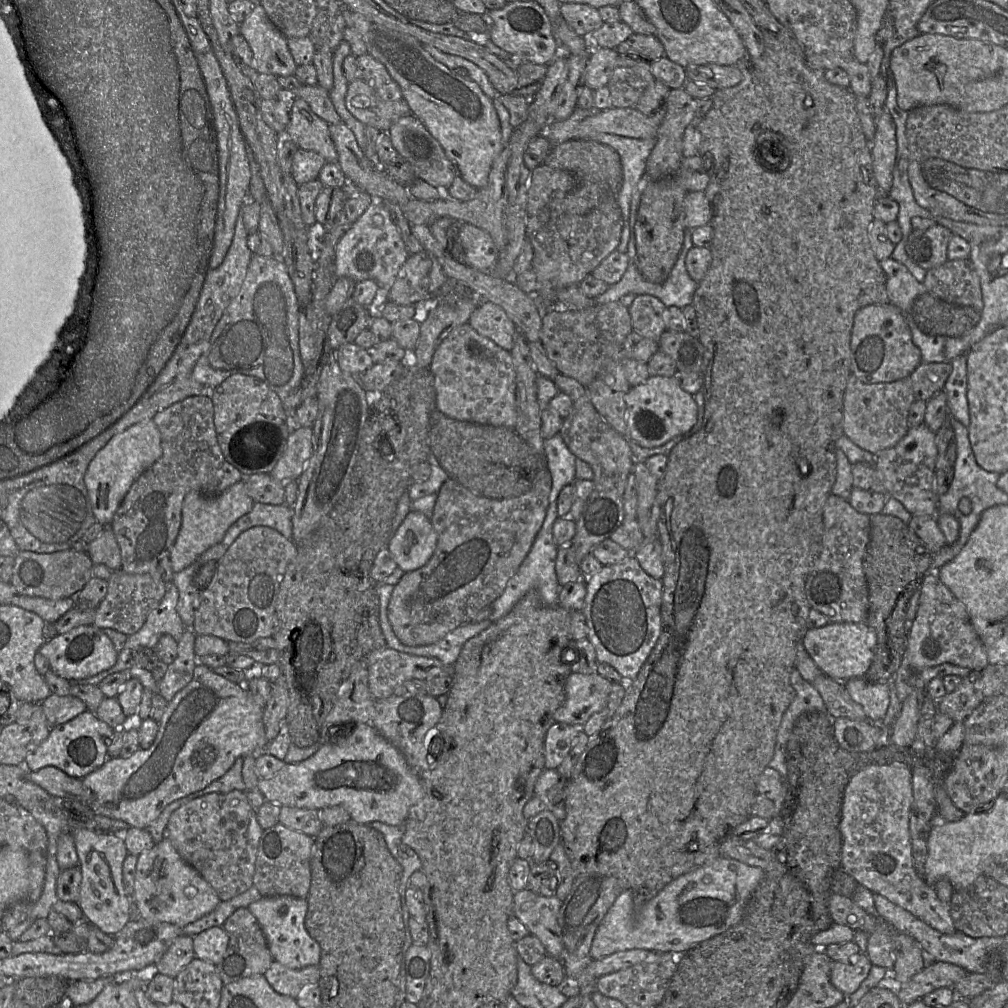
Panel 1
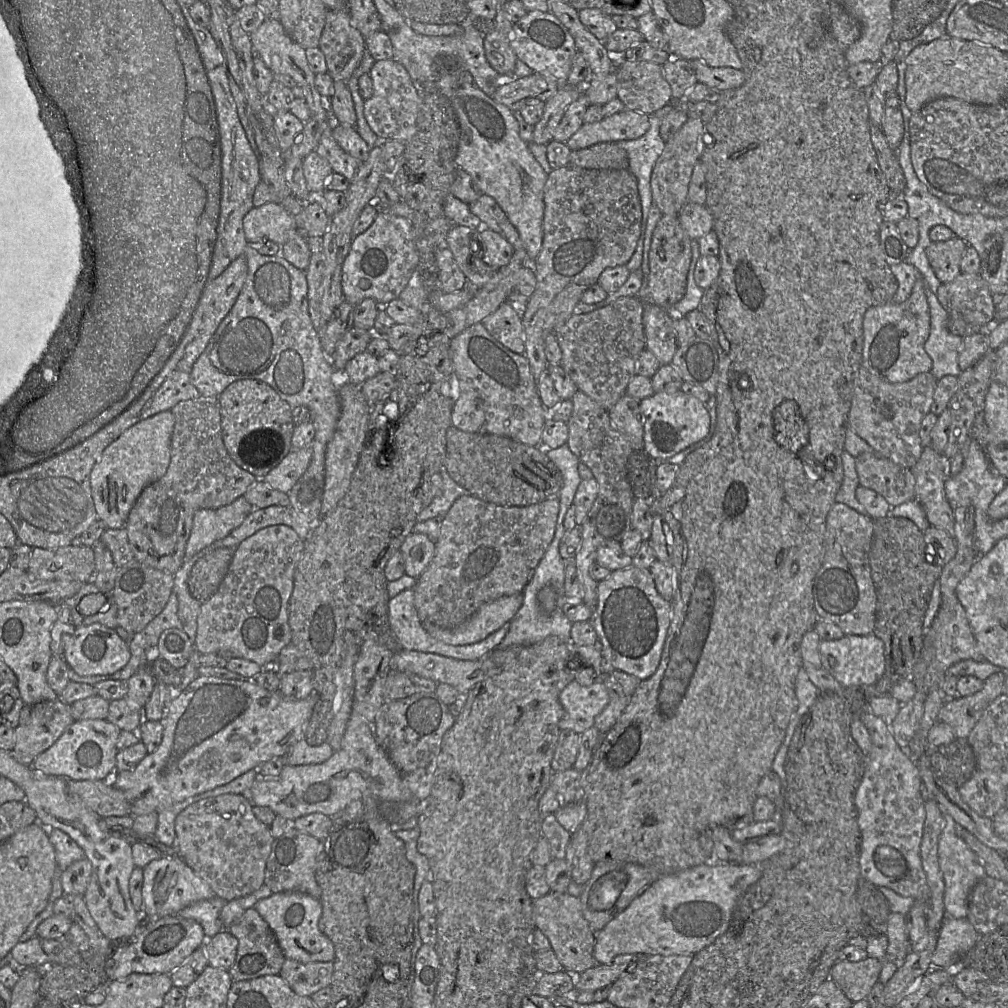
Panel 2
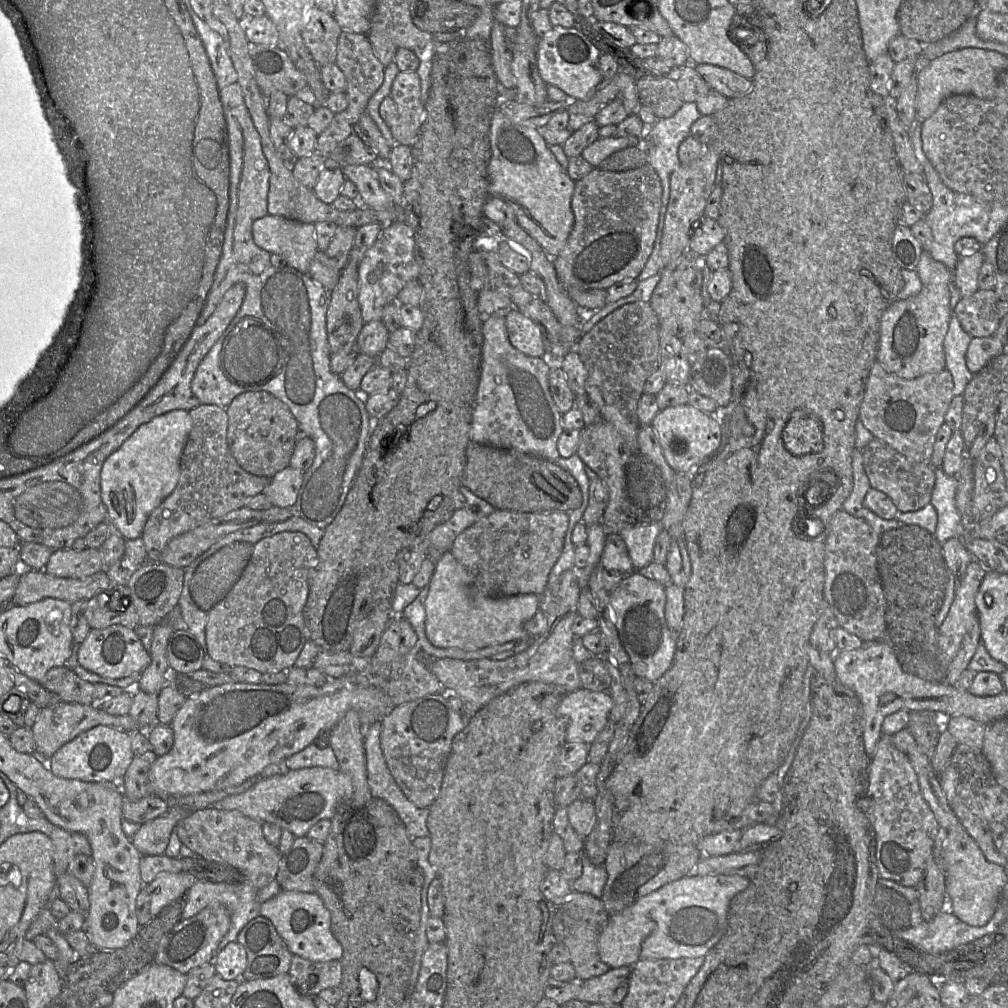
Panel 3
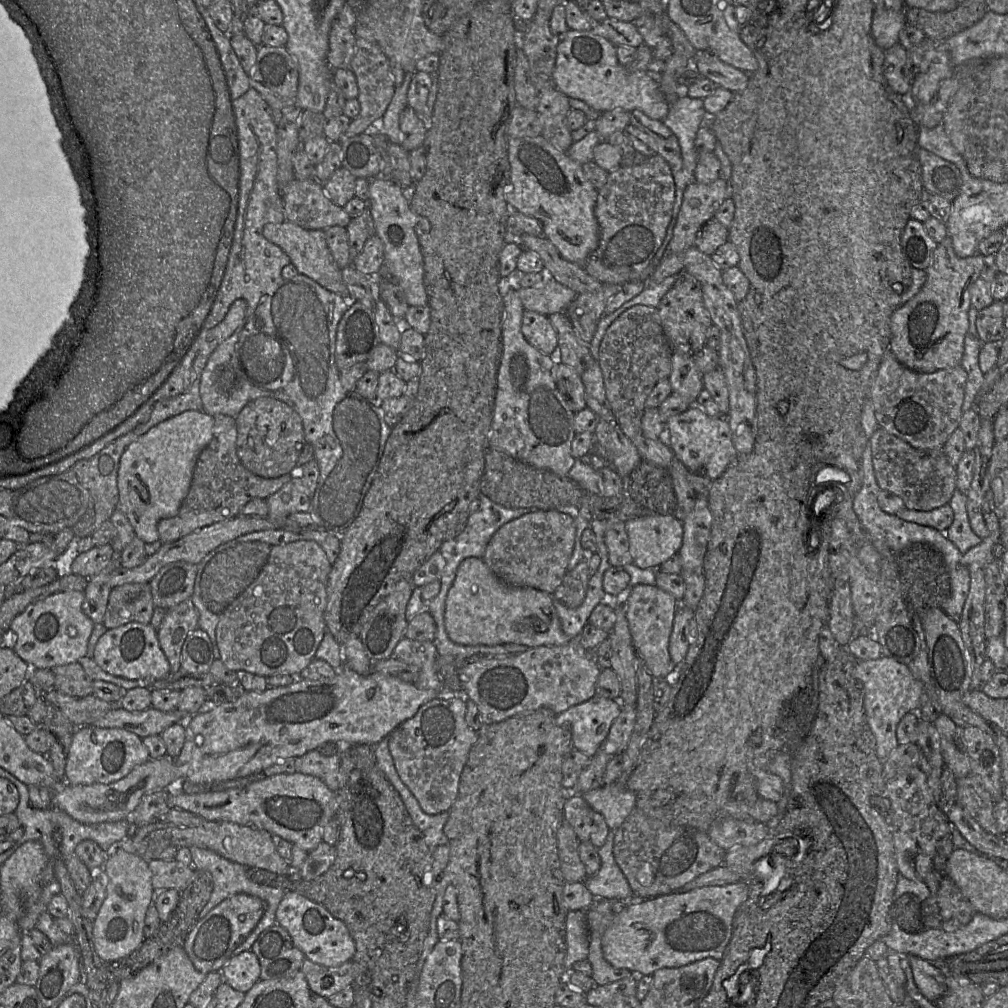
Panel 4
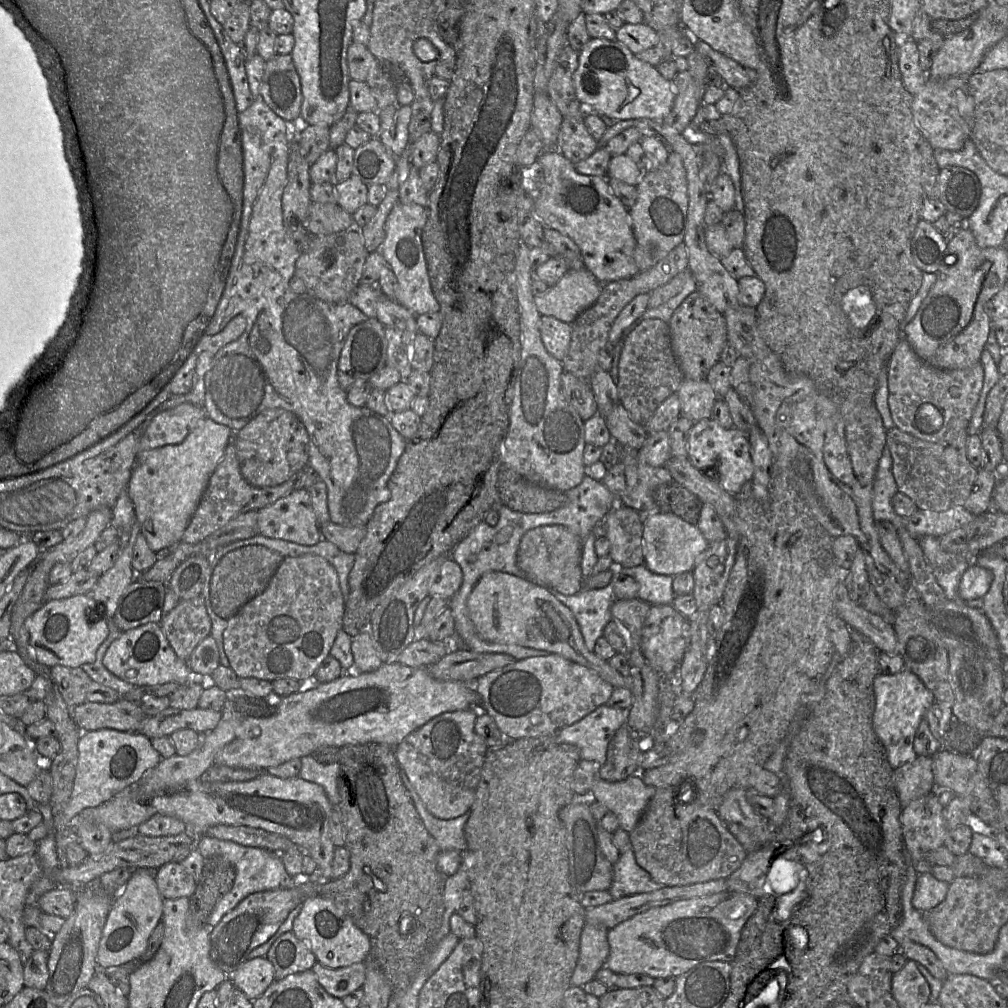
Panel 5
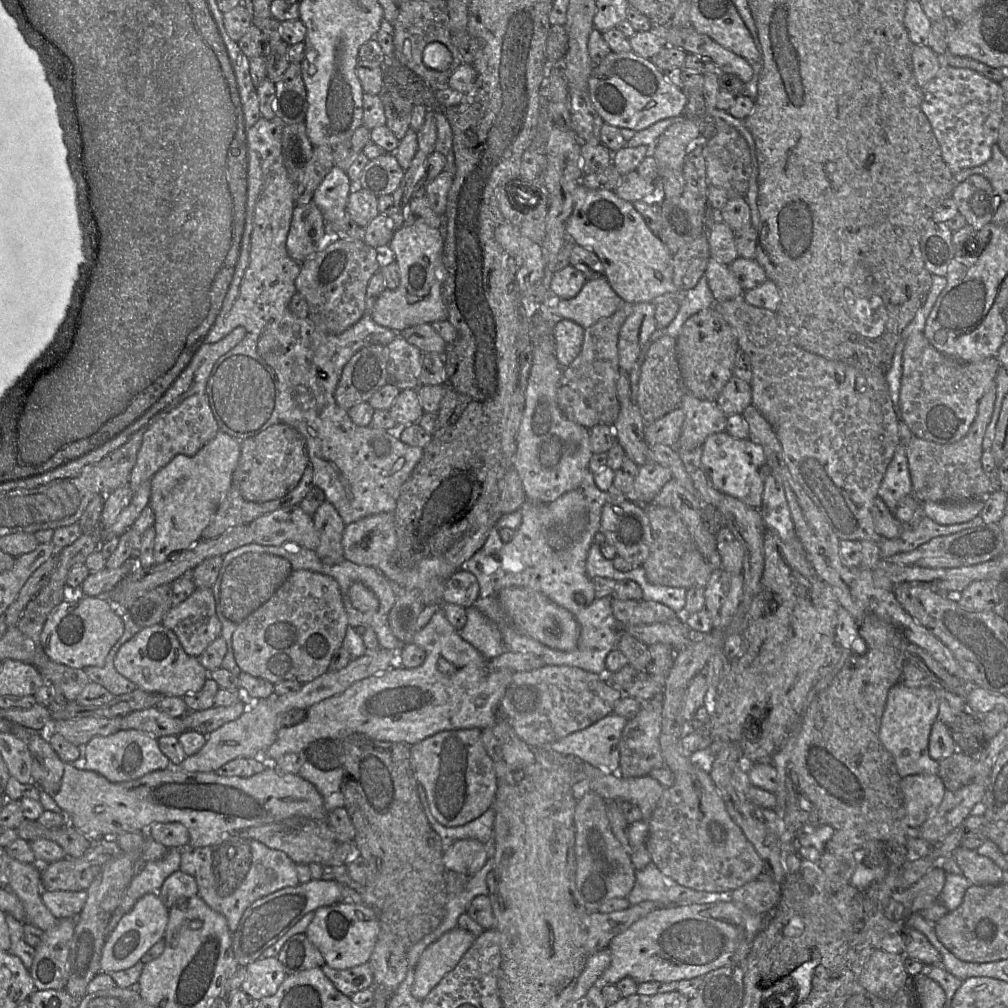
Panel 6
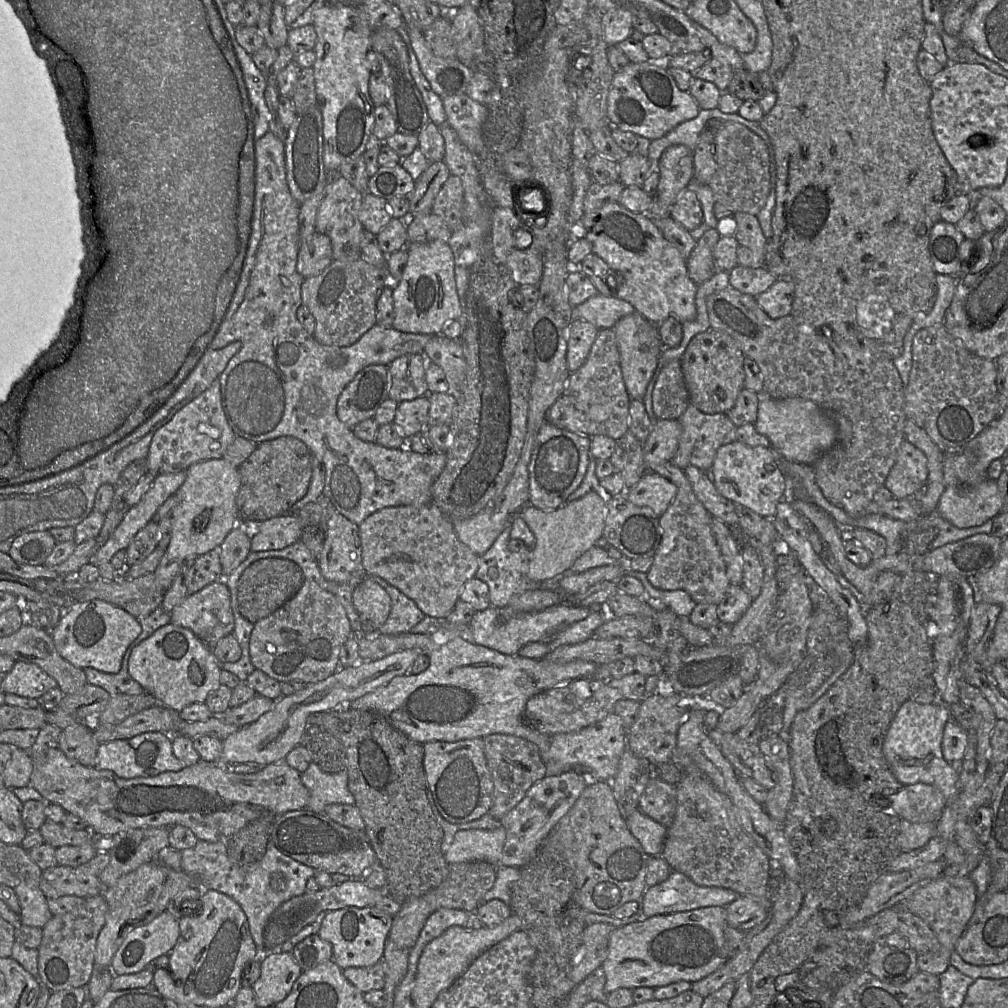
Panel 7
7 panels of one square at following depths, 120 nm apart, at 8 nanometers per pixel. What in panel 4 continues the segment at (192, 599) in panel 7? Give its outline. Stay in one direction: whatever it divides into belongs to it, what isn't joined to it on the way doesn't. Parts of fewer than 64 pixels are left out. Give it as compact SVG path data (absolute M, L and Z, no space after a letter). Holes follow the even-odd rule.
M191 600L167 610L157 634L171 673L181 670L183 643L192 631L199 628L198 621L199 613Z

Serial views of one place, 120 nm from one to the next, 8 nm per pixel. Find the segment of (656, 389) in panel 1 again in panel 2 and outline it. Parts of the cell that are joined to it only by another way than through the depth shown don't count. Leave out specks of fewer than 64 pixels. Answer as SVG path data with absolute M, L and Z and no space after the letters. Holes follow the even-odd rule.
M682 390L674 393L655 392L639 401L639 410L644 430L643 451L657 460L669 460L710 433L711 418L705 404Z

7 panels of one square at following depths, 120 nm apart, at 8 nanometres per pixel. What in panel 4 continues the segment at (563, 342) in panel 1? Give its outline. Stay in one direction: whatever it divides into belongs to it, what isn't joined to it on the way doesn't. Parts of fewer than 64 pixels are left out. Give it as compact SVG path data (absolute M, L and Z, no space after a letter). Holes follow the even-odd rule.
M634 305L623 311L608 327L599 345L597 362L602 372L606 398L622 432L645 461L667 469L675 455L665 439L653 440L643 435L641 420L646 400L654 386L671 374L672 352L664 334L657 308Z

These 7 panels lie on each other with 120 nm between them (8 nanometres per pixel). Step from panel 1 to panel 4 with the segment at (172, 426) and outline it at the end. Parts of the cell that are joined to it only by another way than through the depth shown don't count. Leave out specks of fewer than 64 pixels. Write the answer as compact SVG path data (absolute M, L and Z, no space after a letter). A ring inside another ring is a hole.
M227 415L214 416L213 438L199 455L193 473L189 492L184 499L178 514L172 518L161 519L158 522L159 541L162 544L174 542L203 527L231 519L241 513L242 508L252 499L267 499L291 480L293 474L285 474L277 478L263 478L247 470L237 455L236 419Z

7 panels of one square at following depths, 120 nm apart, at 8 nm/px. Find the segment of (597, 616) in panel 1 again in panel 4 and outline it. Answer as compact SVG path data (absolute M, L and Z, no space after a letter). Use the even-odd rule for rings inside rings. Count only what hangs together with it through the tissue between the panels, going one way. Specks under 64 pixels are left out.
M638 584L631 586L621 599L610 599L609 603L624 607L634 648L649 673L655 679L671 676L675 664L669 650L670 637L675 613L681 602L656 585Z

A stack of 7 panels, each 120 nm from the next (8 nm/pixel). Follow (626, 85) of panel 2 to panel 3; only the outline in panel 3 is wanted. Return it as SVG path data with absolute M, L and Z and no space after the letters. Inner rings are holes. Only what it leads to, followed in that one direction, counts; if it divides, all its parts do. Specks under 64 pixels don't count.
M637 71L635 87L639 103L649 108L657 118L672 116L683 104L677 82L668 75Z

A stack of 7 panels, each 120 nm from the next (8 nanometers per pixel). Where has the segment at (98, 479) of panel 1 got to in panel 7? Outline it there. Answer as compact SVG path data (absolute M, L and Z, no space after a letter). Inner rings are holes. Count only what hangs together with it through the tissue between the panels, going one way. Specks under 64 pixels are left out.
M224 457L198 462L186 470L186 479L174 494L178 504L170 514L170 542L154 572L156 584L163 592L171 586L186 561L220 548L229 533L240 525L237 509L239 489L239 468Z

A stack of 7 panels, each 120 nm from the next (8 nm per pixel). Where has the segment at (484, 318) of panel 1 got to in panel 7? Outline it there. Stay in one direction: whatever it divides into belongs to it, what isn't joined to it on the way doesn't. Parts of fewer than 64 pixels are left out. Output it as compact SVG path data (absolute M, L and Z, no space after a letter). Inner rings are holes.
M573 319L567 326L567 367L570 373L578 370L586 361L600 329L593 324Z

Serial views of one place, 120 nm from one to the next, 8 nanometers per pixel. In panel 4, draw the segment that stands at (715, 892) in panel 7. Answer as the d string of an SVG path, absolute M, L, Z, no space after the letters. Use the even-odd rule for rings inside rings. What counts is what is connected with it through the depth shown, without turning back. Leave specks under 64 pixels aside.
M613 834L598 847L601 865L596 874L588 877L585 887L595 897L609 901L627 901L633 896L627 879L617 865L613 855Z

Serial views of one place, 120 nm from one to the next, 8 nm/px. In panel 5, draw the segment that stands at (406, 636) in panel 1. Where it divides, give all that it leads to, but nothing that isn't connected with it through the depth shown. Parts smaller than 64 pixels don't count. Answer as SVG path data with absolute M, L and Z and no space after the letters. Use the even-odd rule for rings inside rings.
M561 525L530 529L521 538L517 565L529 581L564 595L575 595L583 589L583 574L580 570L582 543L578 536Z

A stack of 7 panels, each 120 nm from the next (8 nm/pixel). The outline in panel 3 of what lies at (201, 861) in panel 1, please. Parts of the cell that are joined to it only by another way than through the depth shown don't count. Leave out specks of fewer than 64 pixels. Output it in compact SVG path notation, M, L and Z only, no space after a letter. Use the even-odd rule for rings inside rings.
M206 807L193 811L180 820L175 828L181 843L199 857L229 865L242 874L242 882L230 884L248 884L260 889L276 879L282 853L278 847L266 841L261 823L245 816L240 811Z

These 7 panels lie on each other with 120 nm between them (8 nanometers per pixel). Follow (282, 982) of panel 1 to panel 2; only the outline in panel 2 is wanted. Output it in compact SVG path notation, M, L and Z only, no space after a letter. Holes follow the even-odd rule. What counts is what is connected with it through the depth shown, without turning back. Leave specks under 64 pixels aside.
M286 958L279 975L295 994L311 997L320 989L330 987L333 970L333 962L300 963Z

